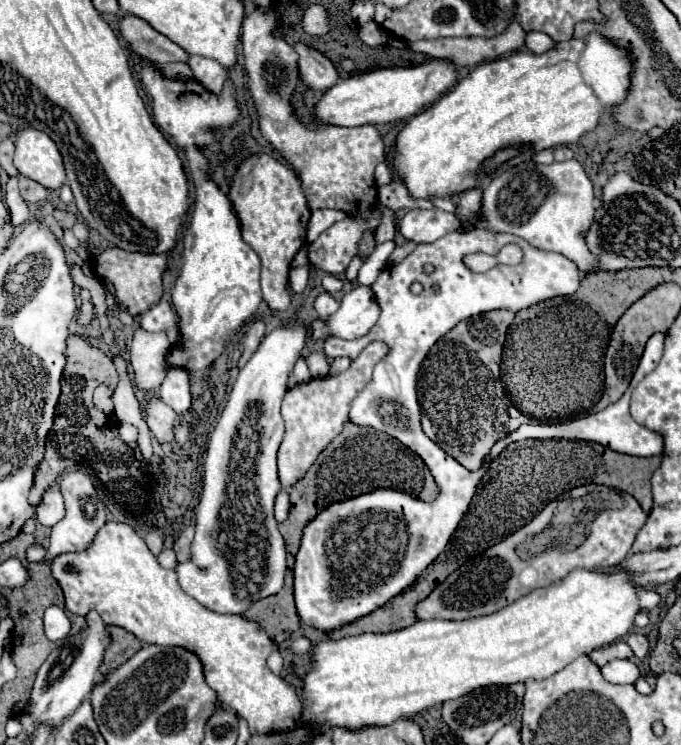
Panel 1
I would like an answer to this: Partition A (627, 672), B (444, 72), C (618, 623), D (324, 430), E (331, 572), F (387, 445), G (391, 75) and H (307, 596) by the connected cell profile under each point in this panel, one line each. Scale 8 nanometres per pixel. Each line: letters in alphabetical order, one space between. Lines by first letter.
A
B G
C
D
E H
F

